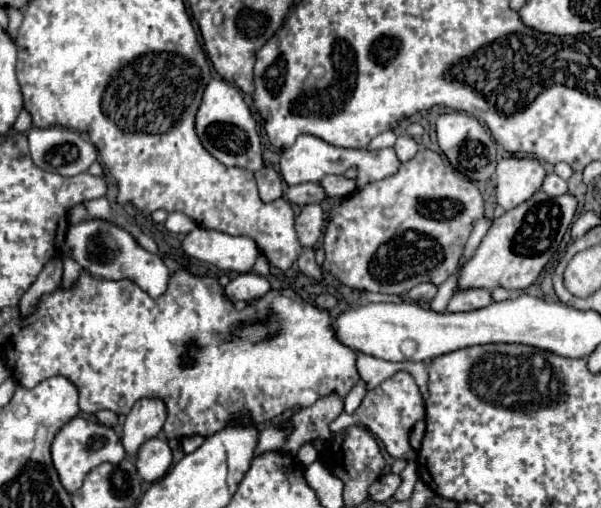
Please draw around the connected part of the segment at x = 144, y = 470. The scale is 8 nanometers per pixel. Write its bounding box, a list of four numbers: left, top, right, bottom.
[137,438,173,482]

